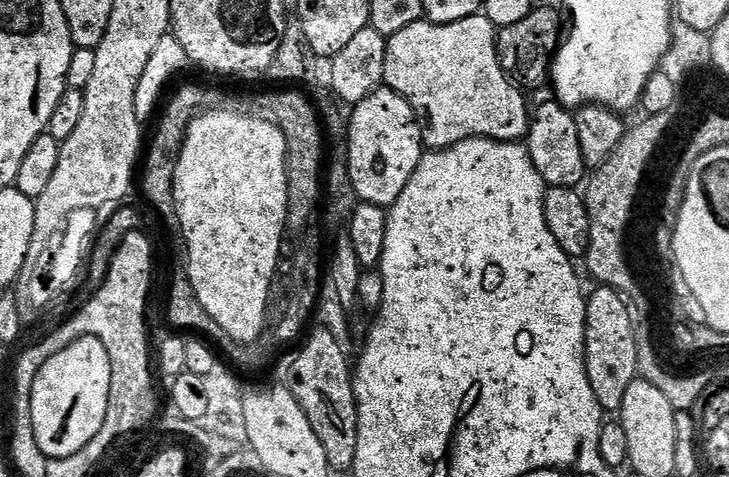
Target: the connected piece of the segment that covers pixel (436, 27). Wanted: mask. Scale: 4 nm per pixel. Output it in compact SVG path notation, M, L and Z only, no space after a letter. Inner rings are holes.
M485 14L467 16L453 24L435 24L427 18L414 22L414 26L406 26L406 30L398 30L398 34L387 37L388 42L388 66L386 69L387 87L393 88L395 92L402 94L407 100L416 107L417 113L422 117L426 125L424 143L429 149L439 150L442 148L452 148L458 142L473 140L479 136L486 140L511 140L520 142L529 135L530 129L530 110L528 114L528 104L524 101L524 96L519 92L521 89L514 83L513 77L509 76L504 69L504 63L500 60L500 42L498 39L498 25Z

